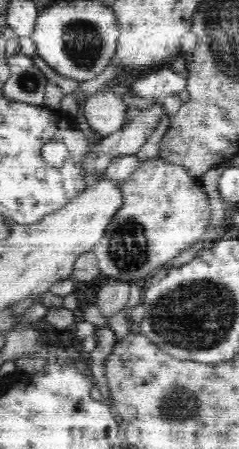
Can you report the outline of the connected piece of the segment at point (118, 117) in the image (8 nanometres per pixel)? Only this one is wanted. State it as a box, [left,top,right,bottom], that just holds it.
[80,89,128,138]

